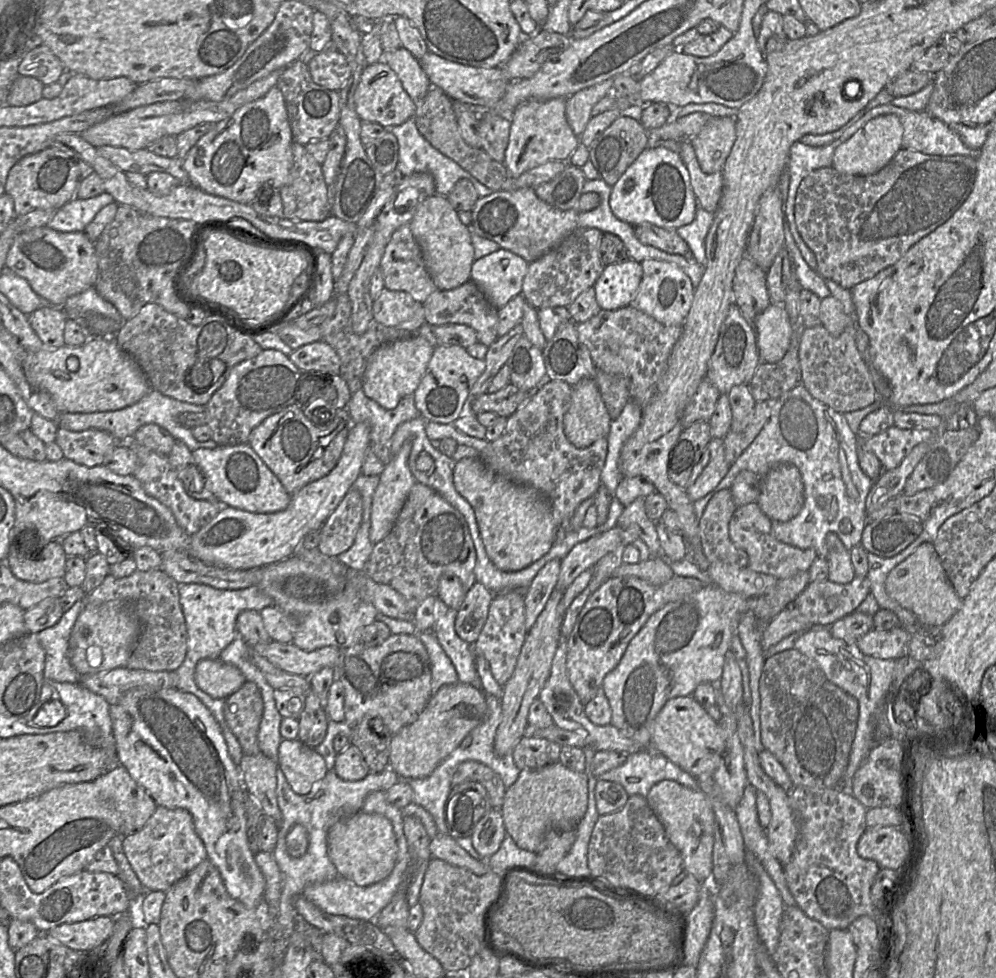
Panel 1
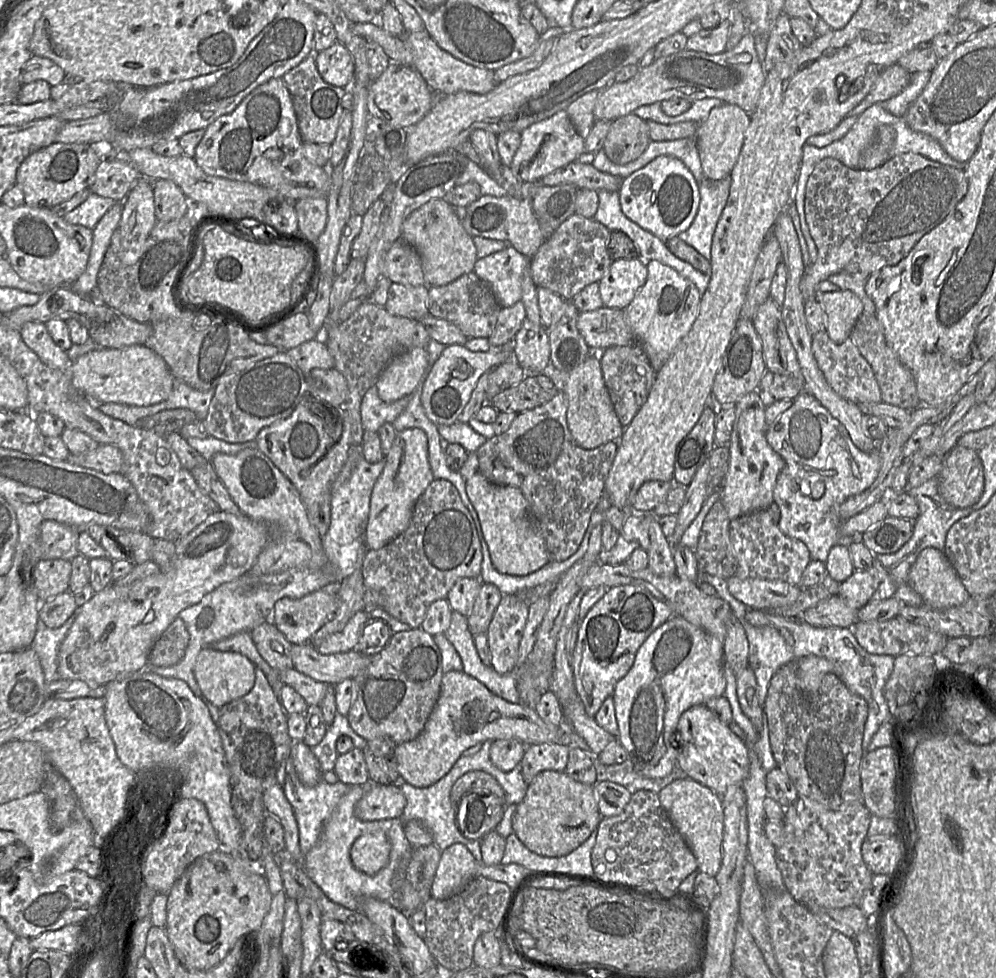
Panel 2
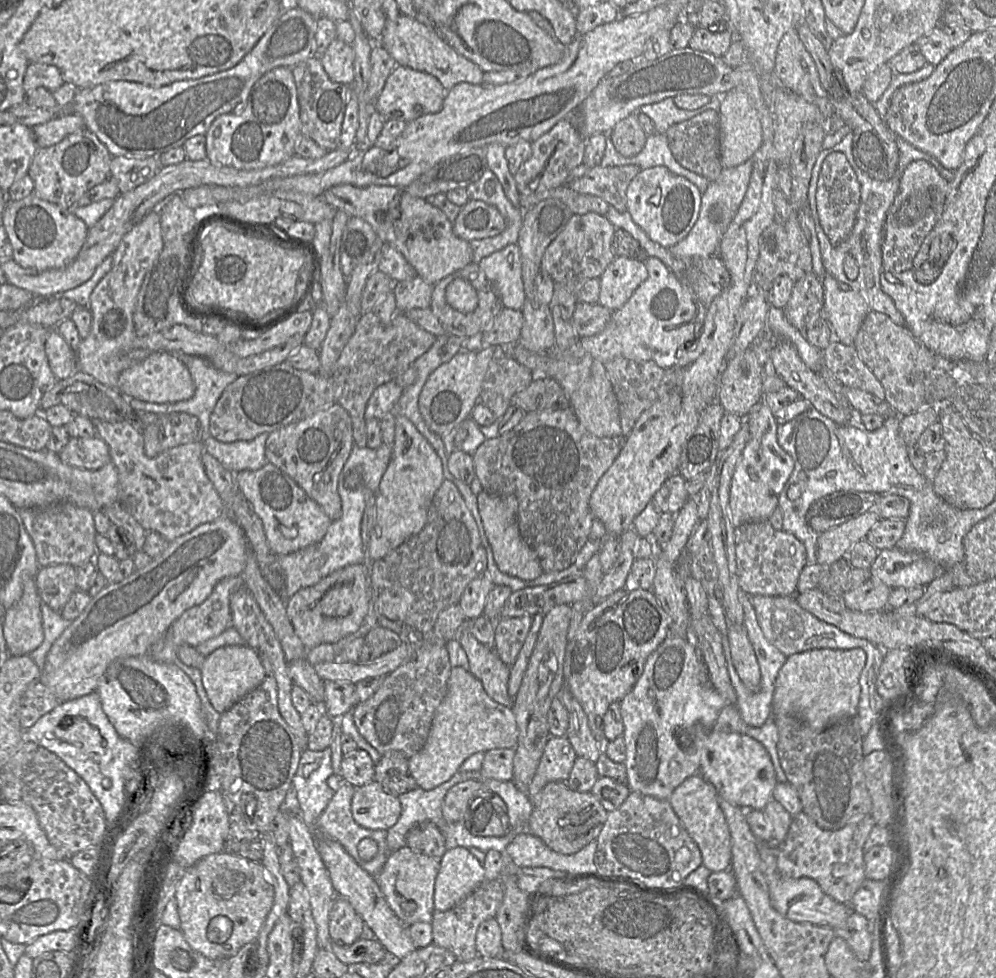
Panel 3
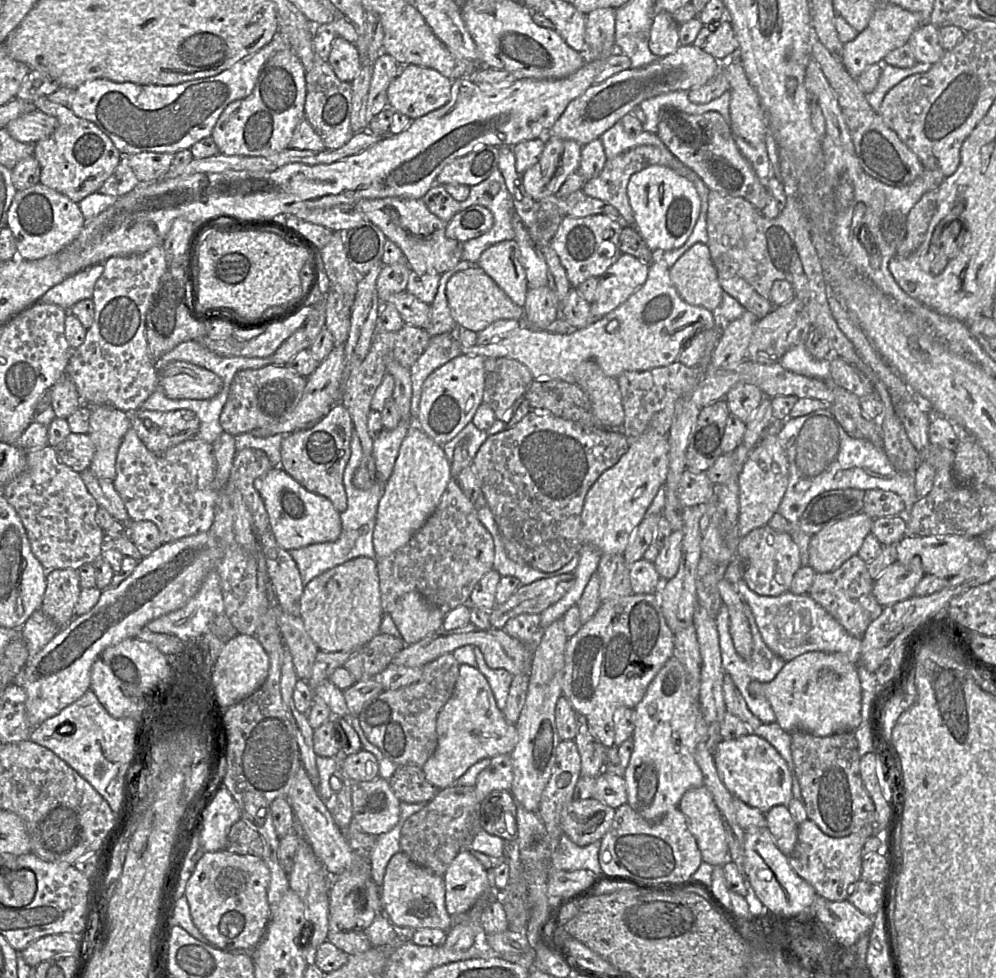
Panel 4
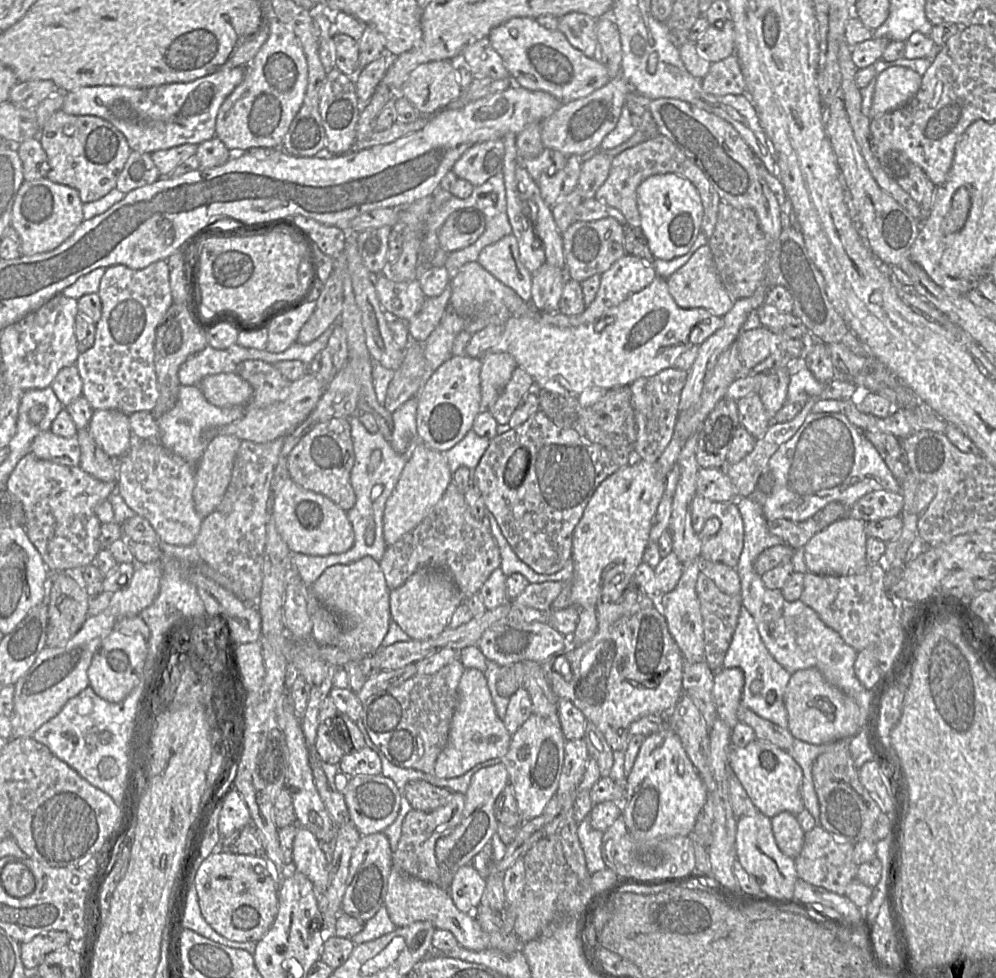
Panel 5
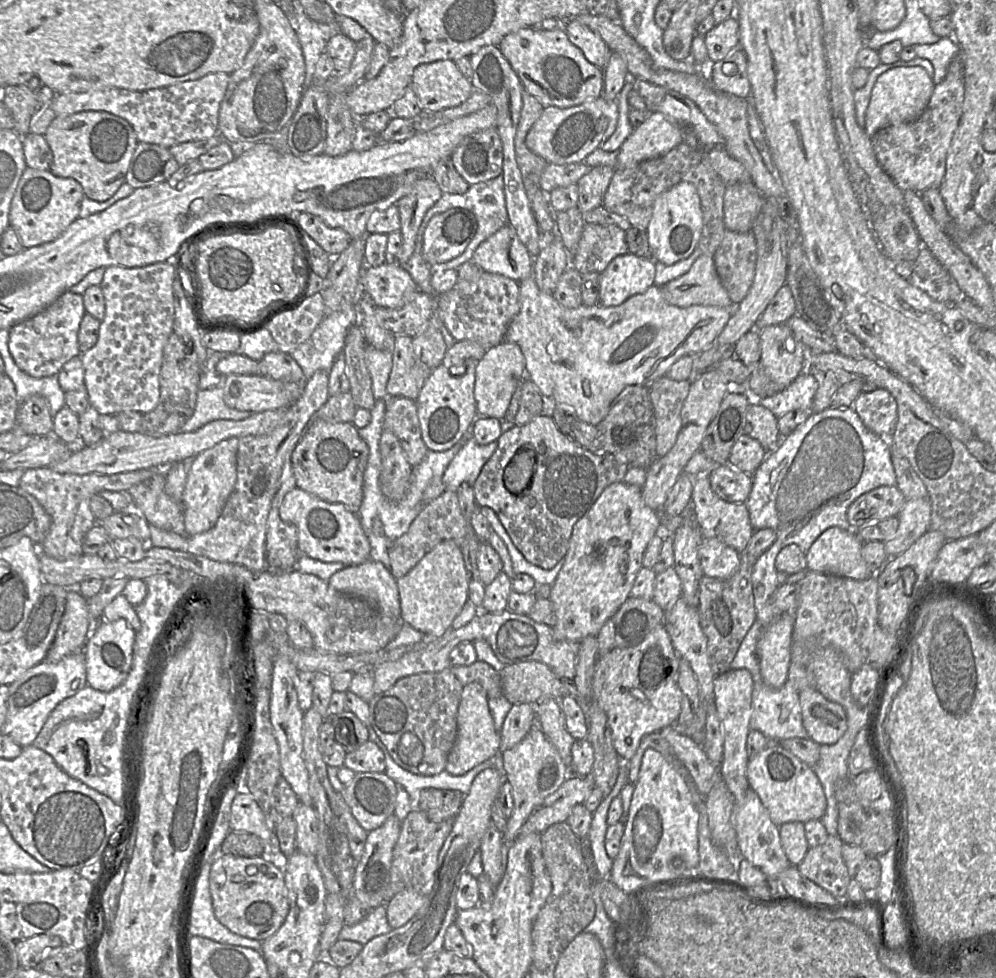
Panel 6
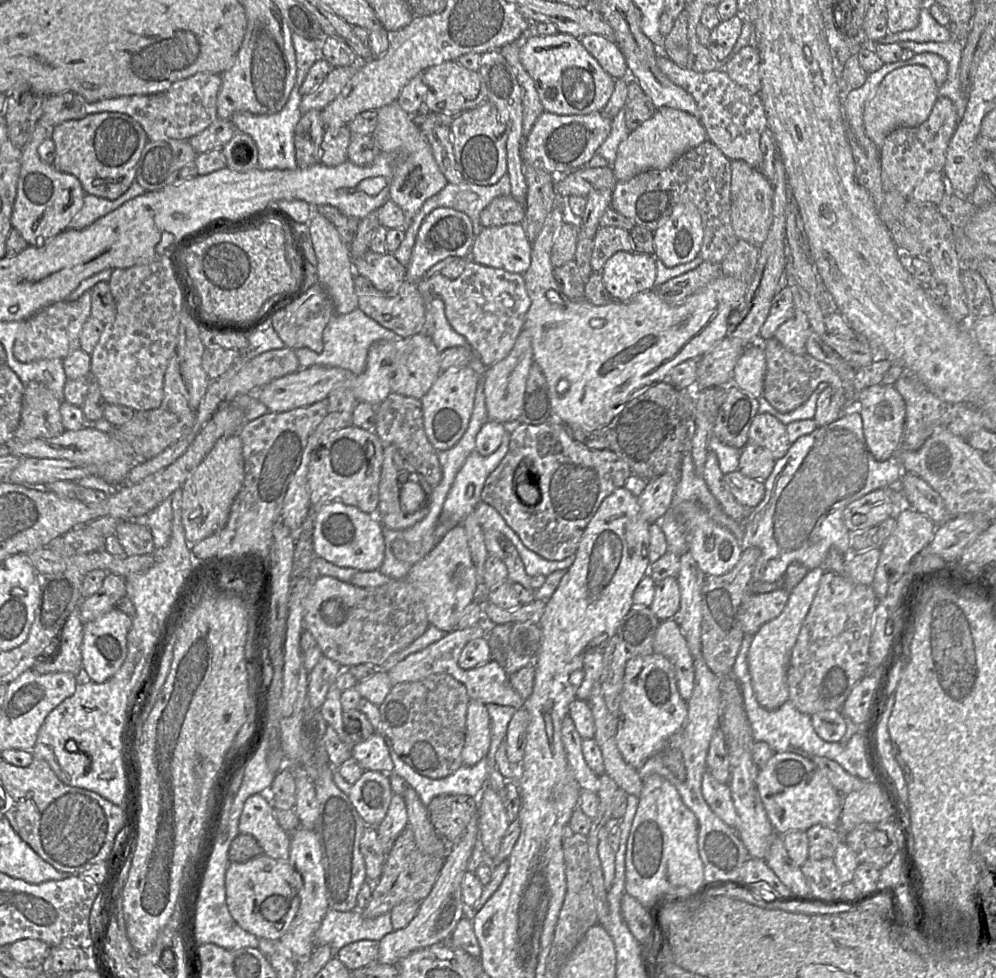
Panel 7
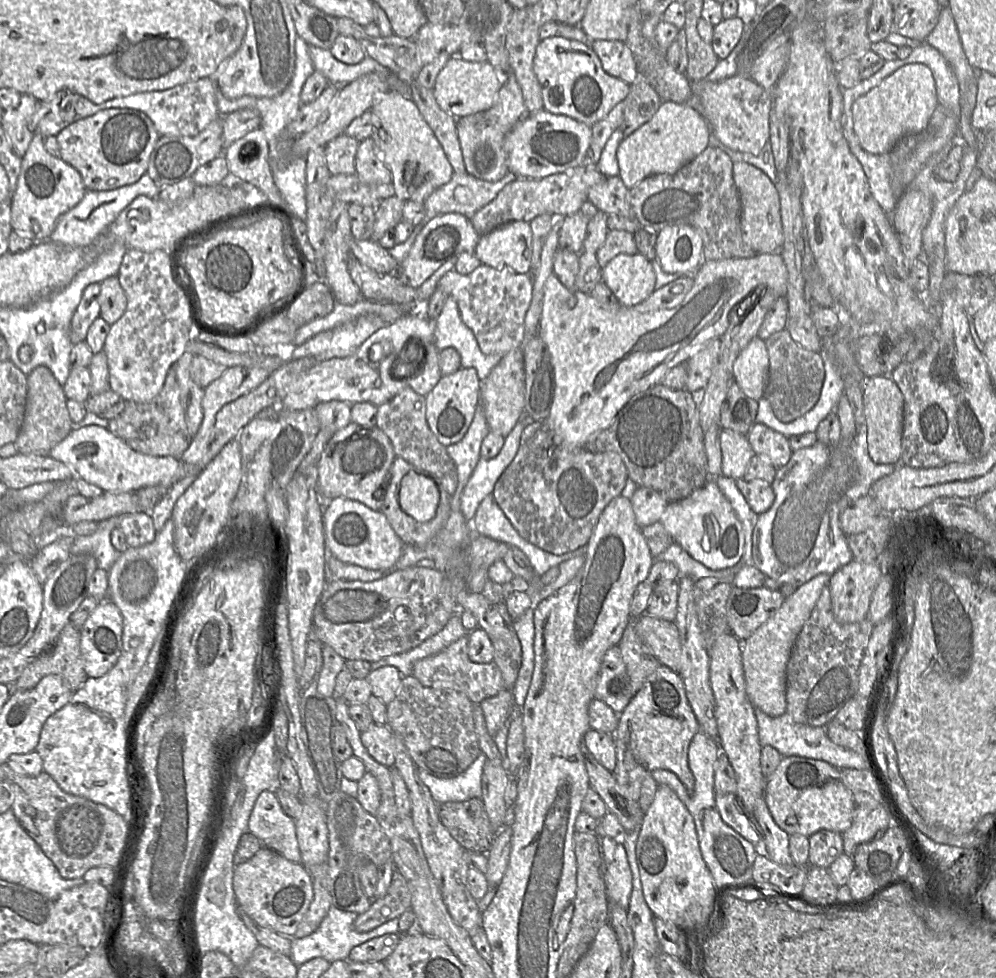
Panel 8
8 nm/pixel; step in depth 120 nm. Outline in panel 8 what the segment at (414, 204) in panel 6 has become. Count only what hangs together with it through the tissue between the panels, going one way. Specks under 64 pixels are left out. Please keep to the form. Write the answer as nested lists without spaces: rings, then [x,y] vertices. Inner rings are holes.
[[[387,91],[379,95],[371,113],[374,126],[371,138],[391,172],[394,195],[403,201],[424,203],[454,173],[441,144],[413,100],[401,93]]]

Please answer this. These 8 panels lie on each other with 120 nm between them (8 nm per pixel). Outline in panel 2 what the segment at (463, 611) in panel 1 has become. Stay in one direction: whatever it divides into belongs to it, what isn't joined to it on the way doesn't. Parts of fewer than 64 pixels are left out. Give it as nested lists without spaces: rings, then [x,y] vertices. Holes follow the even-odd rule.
[[[482,583],[472,613],[467,617],[468,629],[473,636],[486,633],[502,596],[495,585]]]

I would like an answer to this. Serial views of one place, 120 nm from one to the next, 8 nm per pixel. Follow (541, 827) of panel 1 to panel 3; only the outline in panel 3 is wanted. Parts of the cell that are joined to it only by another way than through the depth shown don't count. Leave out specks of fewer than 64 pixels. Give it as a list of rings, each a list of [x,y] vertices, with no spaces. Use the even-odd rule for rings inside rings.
[[[550,782],[536,797],[528,833],[540,838],[555,852],[575,854],[598,838],[607,817],[608,812],[591,791],[580,793],[571,790],[566,782]]]

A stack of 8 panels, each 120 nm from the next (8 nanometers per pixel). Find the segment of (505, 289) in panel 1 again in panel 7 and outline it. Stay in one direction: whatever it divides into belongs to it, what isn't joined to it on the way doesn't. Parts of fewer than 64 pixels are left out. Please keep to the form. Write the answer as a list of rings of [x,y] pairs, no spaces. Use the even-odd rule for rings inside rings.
[[[519,224],[485,227],[475,237],[470,251],[474,262],[515,274],[524,274],[531,264],[532,243]]]

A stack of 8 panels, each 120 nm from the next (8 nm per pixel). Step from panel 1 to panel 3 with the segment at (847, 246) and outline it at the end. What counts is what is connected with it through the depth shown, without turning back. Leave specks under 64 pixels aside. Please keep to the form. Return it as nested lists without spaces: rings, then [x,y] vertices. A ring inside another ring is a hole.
[[[842,152],[830,153],[822,163],[817,183],[816,206],[820,224],[832,245],[844,241],[851,233],[861,202],[860,183]],[[915,160],[902,171],[898,192],[886,214],[882,241],[882,268],[888,272],[903,272],[913,266],[913,260],[925,237],[940,219],[949,190],[949,182],[925,160]],[[814,272],[795,282],[792,294],[783,308],[787,320],[805,331],[808,321],[823,313],[824,286]]]

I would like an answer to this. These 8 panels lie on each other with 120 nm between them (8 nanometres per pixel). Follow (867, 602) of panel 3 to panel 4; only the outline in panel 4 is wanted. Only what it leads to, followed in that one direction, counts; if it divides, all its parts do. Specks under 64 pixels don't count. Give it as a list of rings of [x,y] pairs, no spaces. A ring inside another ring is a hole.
[[[919,557],[908,563],[895,562],[874,581],[872,594],[883,608],[890,606],[912,597],[924,575]]]

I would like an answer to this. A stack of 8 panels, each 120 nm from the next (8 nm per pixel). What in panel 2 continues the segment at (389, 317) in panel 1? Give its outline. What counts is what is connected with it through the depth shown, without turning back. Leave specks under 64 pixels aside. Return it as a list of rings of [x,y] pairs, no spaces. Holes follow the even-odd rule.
[[[392,283],[384,308],[394,316],[420,321],[428,312],[428,285]]]

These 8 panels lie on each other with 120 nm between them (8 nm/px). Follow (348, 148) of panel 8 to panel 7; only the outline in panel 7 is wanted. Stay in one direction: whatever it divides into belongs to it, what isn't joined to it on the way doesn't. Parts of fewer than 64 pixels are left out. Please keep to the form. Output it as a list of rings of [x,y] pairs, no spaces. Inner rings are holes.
[[[348,125],[326,128],[321,144],[321,163],[334,167],[348,160],[348,147],[353,138]]]

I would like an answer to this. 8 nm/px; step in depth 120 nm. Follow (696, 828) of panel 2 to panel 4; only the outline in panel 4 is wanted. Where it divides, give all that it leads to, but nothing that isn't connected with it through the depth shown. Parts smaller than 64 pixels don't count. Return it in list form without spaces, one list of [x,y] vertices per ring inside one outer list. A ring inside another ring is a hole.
[[[704,785],[688,790],[678,808],[685,815],[703,861],[714,867],[730,861],[727,833],[709,790]]]

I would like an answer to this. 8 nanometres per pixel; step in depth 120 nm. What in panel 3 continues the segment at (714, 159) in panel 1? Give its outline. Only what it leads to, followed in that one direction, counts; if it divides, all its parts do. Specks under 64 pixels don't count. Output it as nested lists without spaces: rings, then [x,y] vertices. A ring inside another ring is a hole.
[[[734,88],[724,93],[718,114],[720,160],[723,168],[735,167],[751,159],[763,144],[763,135],[759,115],[747,93],[741,88]]]

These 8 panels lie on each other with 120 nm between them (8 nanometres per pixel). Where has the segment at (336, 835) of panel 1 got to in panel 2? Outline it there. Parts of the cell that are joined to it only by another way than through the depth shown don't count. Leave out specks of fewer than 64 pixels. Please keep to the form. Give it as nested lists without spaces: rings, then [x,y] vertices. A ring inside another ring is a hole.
[[[376,830],[358,837],[351,846],[350,857],[354,867],[375,875],[389,861],[391,844],[384,832]]]

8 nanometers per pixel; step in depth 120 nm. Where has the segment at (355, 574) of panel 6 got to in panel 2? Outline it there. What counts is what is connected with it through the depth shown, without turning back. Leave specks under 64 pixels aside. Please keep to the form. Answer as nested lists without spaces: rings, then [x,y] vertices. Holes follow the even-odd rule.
[[[341,582],[331,583],[300,599],[280,599],[274,605],[273,625],[292,645],[309,643],[320,628],[335,618],[340,608],[340,600],[337,595],[340,584]]]

